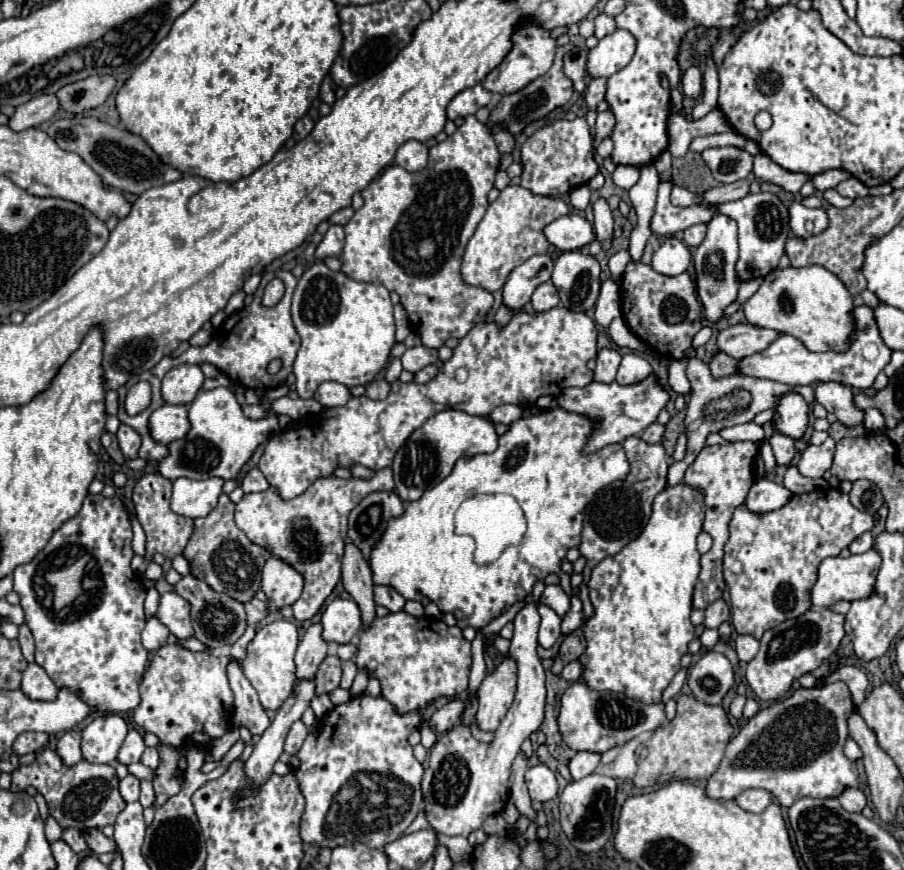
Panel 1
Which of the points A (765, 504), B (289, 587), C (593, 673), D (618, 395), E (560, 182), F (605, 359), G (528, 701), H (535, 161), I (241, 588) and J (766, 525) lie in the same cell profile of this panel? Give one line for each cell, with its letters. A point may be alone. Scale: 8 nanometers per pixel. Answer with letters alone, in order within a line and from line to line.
A
B
C
D
E H
F
G
I
J

